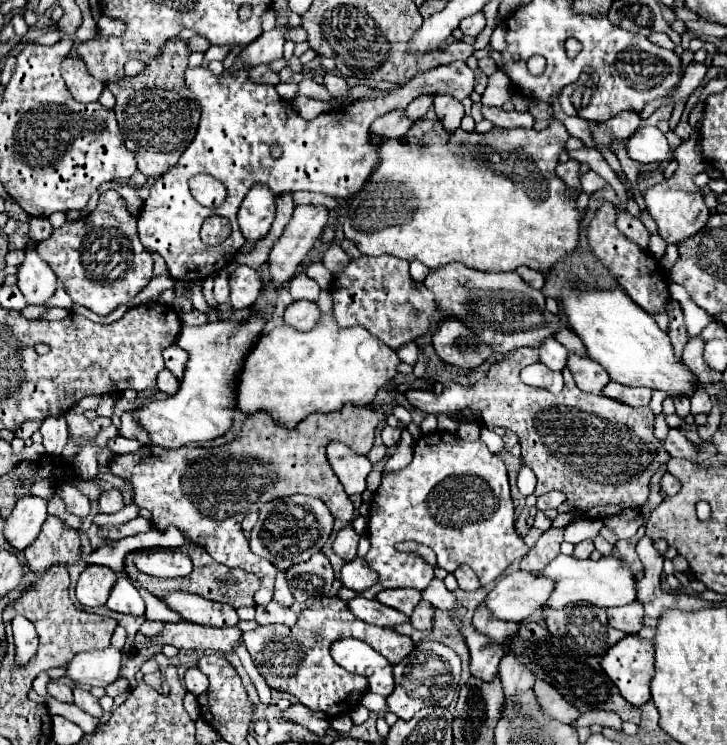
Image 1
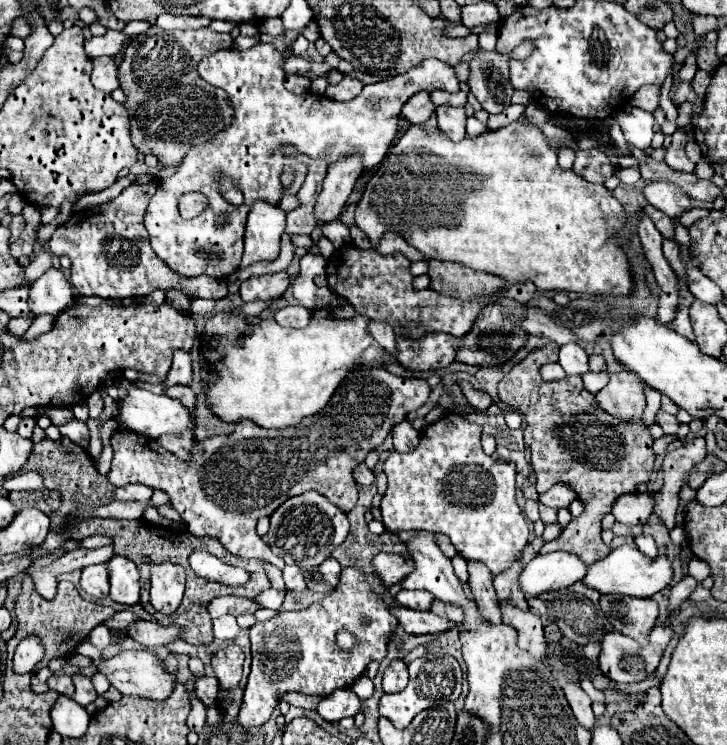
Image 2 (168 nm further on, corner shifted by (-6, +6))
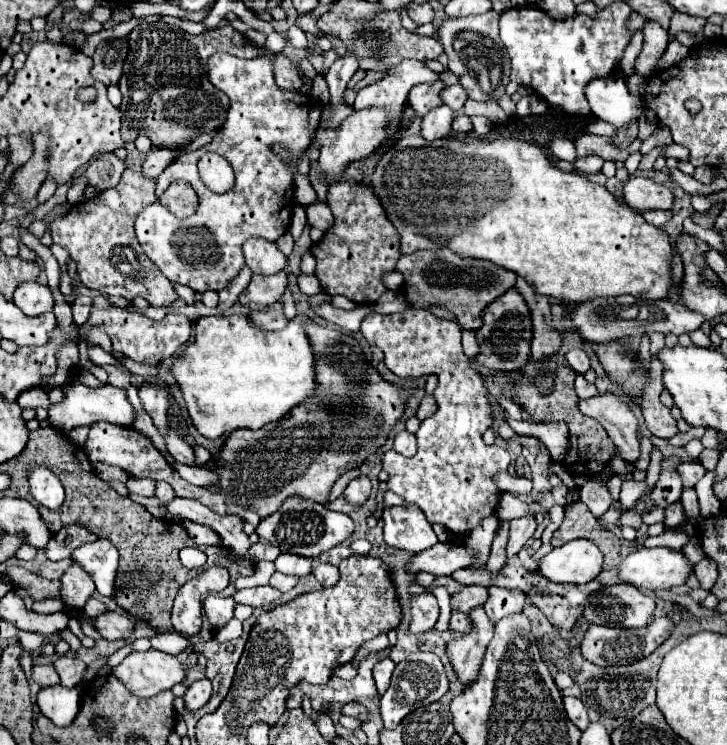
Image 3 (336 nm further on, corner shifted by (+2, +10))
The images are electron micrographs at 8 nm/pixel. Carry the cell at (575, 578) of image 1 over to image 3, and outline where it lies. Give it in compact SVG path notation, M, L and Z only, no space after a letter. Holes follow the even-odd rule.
M638 546L618 562L618 578L646 590L668 590L672 586L680 586L686 582L690 572L692 566L684 554L670 548Z

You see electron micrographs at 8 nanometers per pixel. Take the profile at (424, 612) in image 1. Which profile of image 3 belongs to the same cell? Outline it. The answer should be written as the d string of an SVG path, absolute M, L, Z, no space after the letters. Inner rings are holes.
M464 586L460 592L454 592L450 596L452 610L468 612L474 608L474 604L484 604L486 600L486 588L484 586Z

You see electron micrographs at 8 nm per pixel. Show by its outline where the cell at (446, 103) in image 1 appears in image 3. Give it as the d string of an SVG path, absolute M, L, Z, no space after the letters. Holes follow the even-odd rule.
M442 104L438 108L432 108L424 118L422 118L422 136L432 142L436 138L446 138L452 132L452 120L454 112Z

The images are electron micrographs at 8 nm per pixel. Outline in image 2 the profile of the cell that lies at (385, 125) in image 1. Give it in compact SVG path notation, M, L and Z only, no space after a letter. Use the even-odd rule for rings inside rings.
M420 92L406 102L406 106L402 108L402 116L412 124L424 124L434 114L434 110L436 106L430 100L430 92Z

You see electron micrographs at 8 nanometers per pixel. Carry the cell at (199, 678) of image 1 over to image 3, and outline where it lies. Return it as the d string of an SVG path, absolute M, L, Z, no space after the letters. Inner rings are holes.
M204 678L204 680L196 680L194 684L190 684L190 688L184 694L184 700L190 710L198 710L210 700L210 696L212 696L212 684L208 678Z

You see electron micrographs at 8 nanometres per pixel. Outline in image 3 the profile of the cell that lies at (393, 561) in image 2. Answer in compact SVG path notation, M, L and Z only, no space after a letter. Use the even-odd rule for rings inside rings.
M442 544L414 554L406 562L406 572L418 574L418 572L430 572L434 576L450 576L454 570L466 568L472 564L472 552L460 544Z

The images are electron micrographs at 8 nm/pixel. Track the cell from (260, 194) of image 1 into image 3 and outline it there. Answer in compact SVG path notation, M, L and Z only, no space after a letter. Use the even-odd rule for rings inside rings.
M260 236L248 238L242 250L244 250L246 264L254 274L276 274L286 264L286 256L278 250L278 246Z

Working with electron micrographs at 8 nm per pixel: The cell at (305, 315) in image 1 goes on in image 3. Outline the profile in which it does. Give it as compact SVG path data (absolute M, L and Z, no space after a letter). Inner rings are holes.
M268 306L264 310L250 312L250 320L258 328L264 328L264 330L282 330L282 328L288 326L288 320L278 306Z

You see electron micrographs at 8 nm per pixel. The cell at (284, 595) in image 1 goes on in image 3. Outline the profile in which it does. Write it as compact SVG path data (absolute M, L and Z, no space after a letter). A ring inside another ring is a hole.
M280 554L274 564L278 572L296 578L304 578L312 570L312 560L304 560L304 556L292 556L292 554Z

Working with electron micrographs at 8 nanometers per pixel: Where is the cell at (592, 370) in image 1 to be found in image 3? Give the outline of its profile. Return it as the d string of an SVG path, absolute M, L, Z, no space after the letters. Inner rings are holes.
M576 374L576 394L580 398L592 398L598 394L598 388L592 382L588 382L582 374Z

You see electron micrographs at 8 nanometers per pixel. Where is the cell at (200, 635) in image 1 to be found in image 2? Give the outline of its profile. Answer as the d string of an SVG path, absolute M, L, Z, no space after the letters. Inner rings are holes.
M132 622L126 630L126 634L136 640L138 644L142 644L144 648L156 648L156 646L164 646L176 638L180 638L180 634L184 632L184 628L176 628L176 624L172 626L160 626L158 622Z

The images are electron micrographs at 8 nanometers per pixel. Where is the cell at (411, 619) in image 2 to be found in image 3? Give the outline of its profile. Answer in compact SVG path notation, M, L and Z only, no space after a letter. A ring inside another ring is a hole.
M452 612L452 616L450 616L450 630L454 630L454 632L466 632L468 630L468 614Z

